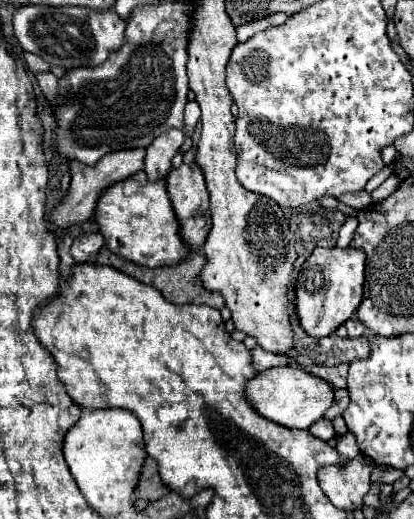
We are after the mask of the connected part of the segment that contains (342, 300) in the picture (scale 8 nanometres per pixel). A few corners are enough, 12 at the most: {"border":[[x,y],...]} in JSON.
{"border":[[315,248],[295,282],[301,328],[323,338],[359,308],[365,254]]}

